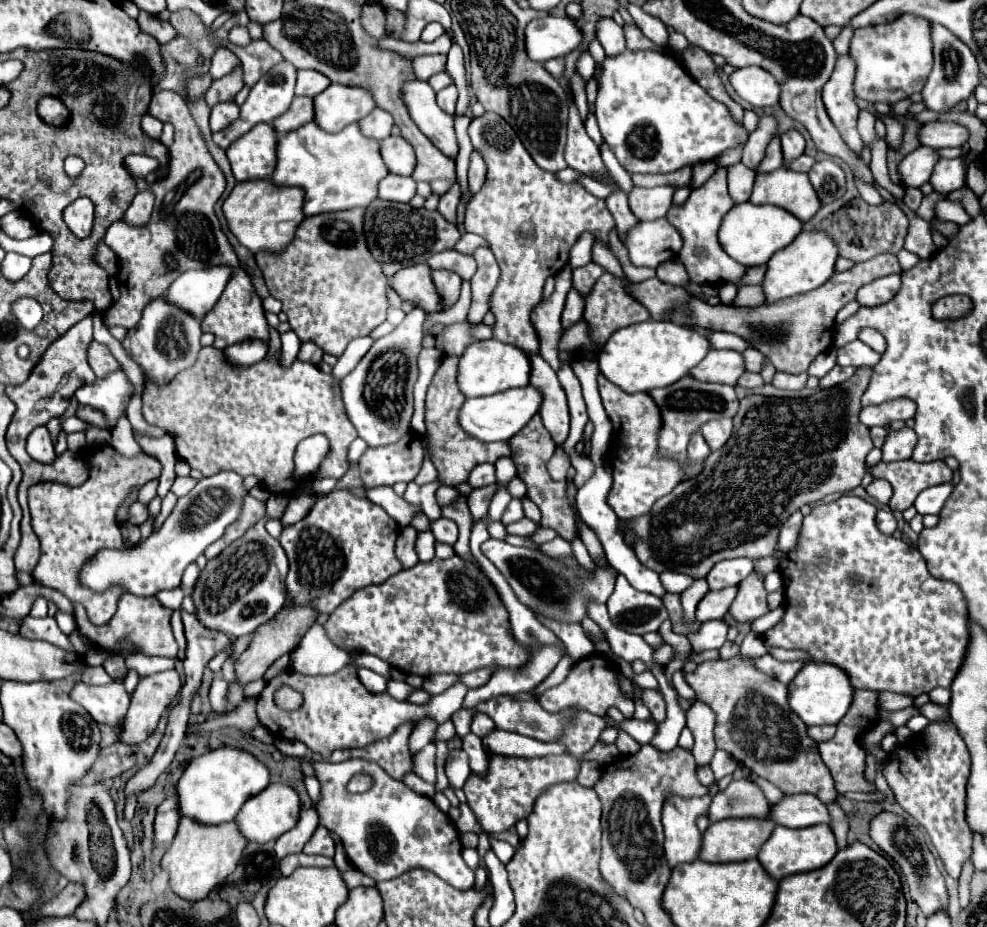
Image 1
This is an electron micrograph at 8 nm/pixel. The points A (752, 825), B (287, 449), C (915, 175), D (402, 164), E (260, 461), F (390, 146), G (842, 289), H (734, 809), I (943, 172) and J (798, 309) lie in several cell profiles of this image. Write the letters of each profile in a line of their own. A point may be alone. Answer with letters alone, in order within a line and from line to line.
A
B E
C
D F
G J
H
I

